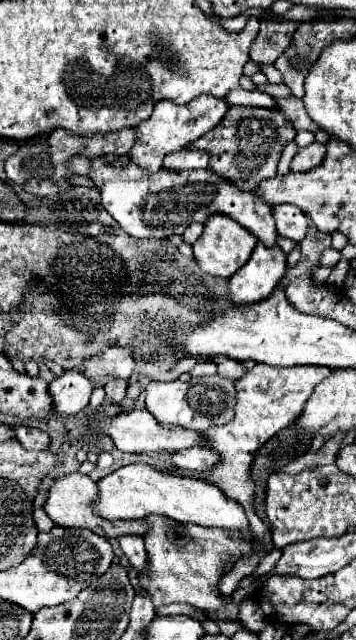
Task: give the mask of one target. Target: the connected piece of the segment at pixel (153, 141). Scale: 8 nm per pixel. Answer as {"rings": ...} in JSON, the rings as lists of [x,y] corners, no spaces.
{"rings":[[[201,95],[199,99],[193,99],[187,105],[177,105],[171,101],[159,101],[153,109],[153,115],[147,121],[139,123],[137,137],[135,137],[135,143],[129,151],[129,157],[139,167],[143,167],[147,173],[155,173],[161,169],[163,157],[167,153],[183,149],[191,141],[203,137],[207,131],[211,131],[223,119],[227,109],[229,109],[229,103],[225,99],[215,99],[211,95]]]}

